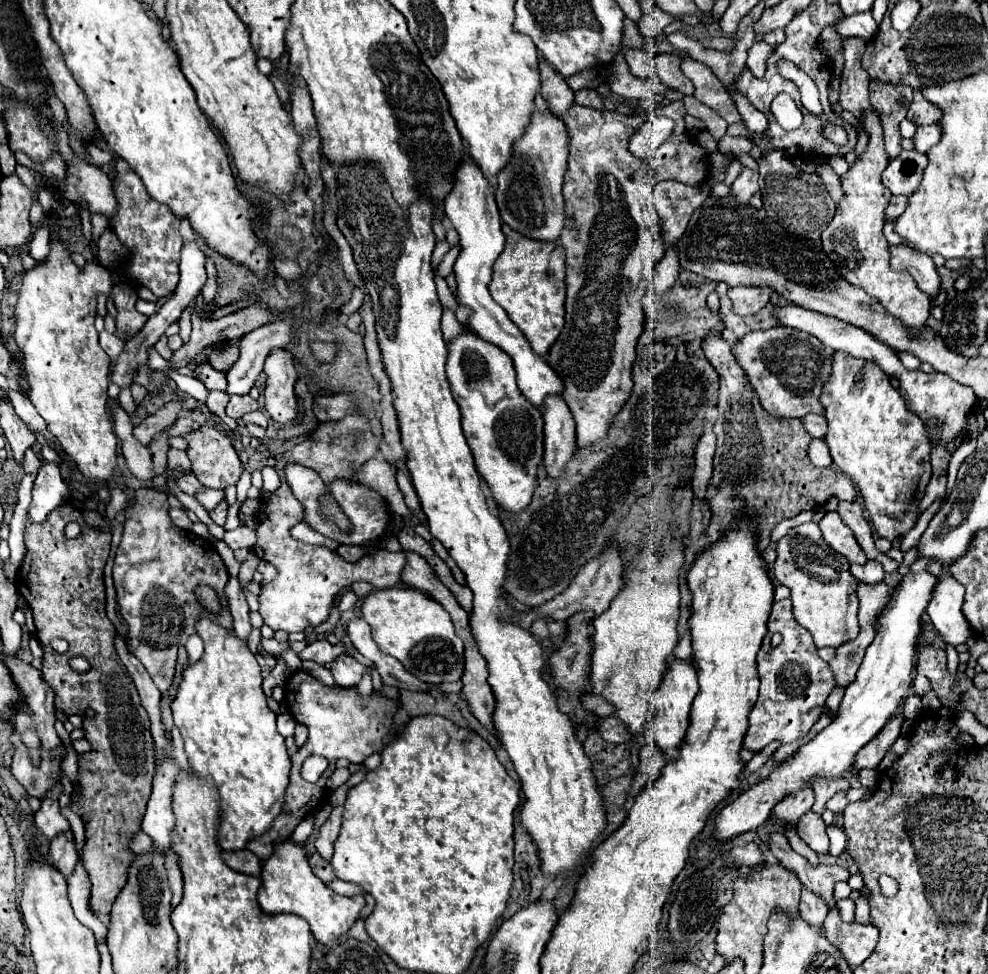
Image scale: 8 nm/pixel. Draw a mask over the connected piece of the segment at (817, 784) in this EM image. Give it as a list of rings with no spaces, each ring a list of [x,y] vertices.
[[[814,777],[812,779],[812,789],[816,793],[816,801],[812,805],[812,809],[816,813],[824,811],[824,805],[828,801],[828,797],[832,797],[832,793],[836,793],[836,789],[850,789],[850,783],[846,779],[826,779],[826,777]]]

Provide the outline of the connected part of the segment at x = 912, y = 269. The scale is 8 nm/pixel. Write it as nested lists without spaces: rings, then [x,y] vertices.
[[[892,247],[892,265],[896,265],[896,269],[908,269],[918,289],[924,291],[928,297],[934,299],[940,293],[940,277],[930,257],[914,253],[910,249]]]

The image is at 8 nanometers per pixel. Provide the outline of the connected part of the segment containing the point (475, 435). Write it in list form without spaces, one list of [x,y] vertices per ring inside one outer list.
[[[464,327],[464,331],[452,339],[452,343],[446,343],[448,349],[448,361],[446,361],[446,377],[450,381],[452,395],[460,407],[462,413],[462,431],[470,445],[470,451],[474,455],[476,469],[484,475],[496,503],[508,511],[524,511],[528,503],[532,501],[534,493],[534,481],[538,475],[540,461],[544,457],[544,433],[542,433],[542,413],[526,401],[526,397],[520,393],[516,385],[516,375],[512,367],[512,359],[508,353],[504,353],[494,343],[484,341],[482,337],[476,337],[474,331]]]

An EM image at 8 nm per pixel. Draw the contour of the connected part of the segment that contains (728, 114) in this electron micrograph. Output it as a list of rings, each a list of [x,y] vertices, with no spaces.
[[[684,57],[682,69],[684,69],[684,75],[690,77],[690,81],[694,83],[694,87],[696,87],[694,97],[698,101],[702,101],[710,109],[714,109],[718,115],[722,115],[728,121],[728,125],[742,123],[742,117],[740,117],[732,97],[728,97],[728,91],[720,85],[718,77],[712,73],[710,67],[706,67],[700,61],[692,61],[692,59]]]

